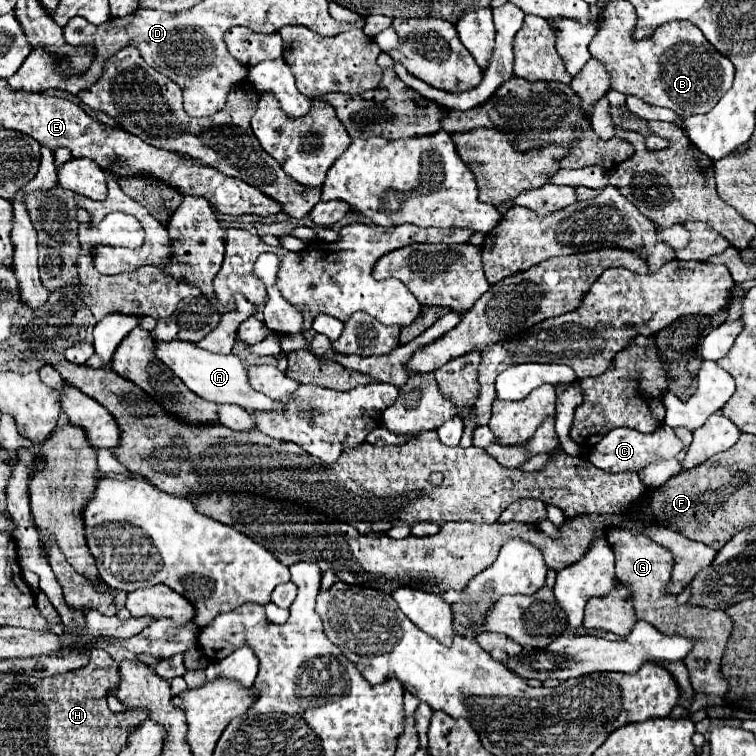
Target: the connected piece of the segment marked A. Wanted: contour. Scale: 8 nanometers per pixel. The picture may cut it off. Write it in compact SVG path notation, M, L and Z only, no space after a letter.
M171 340L171 342L155 342L155 356L163 364L167 364L191 392L195 392L205 400L211 400L217 404L237 404L247 410L271 410L275 406L271 398L267 398L265 394L249 386L247 372L235 354L213 354L199 348L193 342Z

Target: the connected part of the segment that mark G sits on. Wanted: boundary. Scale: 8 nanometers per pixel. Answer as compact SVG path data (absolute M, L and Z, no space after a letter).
M609 528L607 530L607 542L615 552L615 564L617 564L617 578L631 588L633 608L639 620L651 622L651 626L659 628L667 636L695 636L697 644L695 650L691 650L683 664L689 670L689 682L695 692L701 692L707 696L709 706L725 706L727 698L727 680L719 676L719 664L721 654L725 650L725 644L729 640L733 622L729 616L721 610L707 610L707 608L695 608L695 606L677 606L675 598L671 594L665 594L663 588L667 586L673 570L673 556L659 544L647 540L643 534L635 534L631 530L619 530Z

